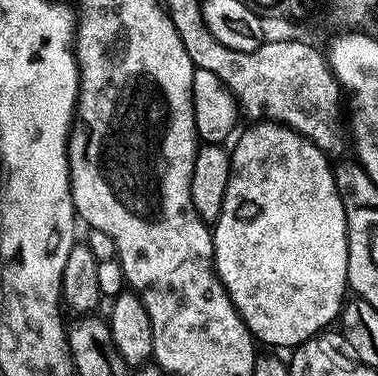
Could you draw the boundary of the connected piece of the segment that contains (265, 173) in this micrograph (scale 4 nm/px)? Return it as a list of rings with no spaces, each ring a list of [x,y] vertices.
[[[258,120],[242,135],[237,135],[238,143],[230,150],[230,179],[228,188],[224,192],[224,204],[220,208],[220,216],[213,223],[214,236],[214,269],[218,271],[218,278],[222,287],[228,292],[238,315],[244,320],[259,343],[267,342],[270,346],[287,346],[293,348],[301,346],[315,334],[323,333],[330,321],[337,319],[342,313],[344,299],[348,294],[346,273],[348,272],[348,240],[346,239],[346,217],[344,204],[340,200],[340,192],[336,188],[336,180],[332,169],[331,159],[321,150],[315,142],[308,141],[303,134],[298,134],[288,126],[271,120]]]

